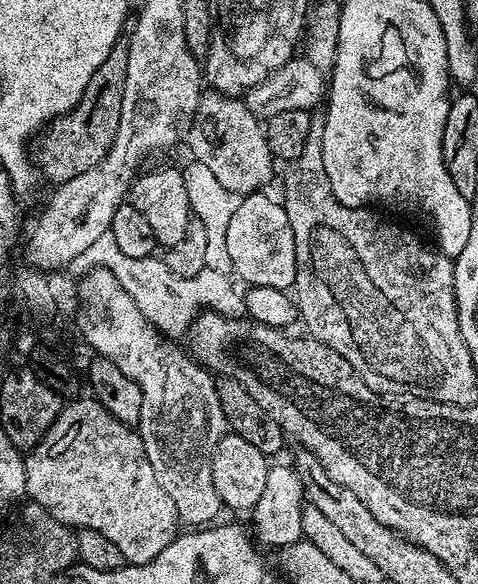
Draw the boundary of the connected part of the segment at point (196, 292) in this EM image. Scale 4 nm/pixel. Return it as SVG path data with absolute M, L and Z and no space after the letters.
M117 253L115 259L119 266L117 269L126 274L120 281L132 296L138 311L163 335L182 336L186 333L186 336L203 308L224 316L235 315L232 313L240 308L239 297L237 300L229 277L214 269L205 268L198 277L180 278L168 272L165 261L155 255L132 260L131 257Z

